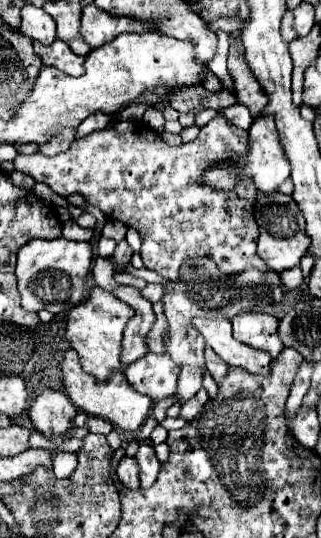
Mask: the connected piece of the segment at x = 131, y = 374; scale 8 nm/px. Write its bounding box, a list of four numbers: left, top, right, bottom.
[125,351,179,403]

